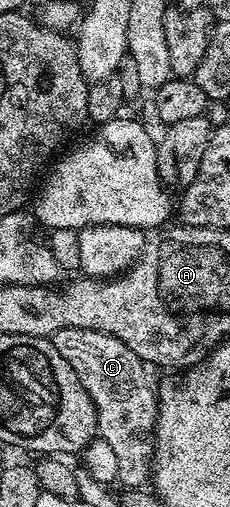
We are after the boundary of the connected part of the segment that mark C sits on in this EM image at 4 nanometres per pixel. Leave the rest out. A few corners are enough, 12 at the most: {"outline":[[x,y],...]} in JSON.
{"outline":[[63,328],[51,341],[95,404],[117,482],[155,466],[159,386],[127,344]]}

